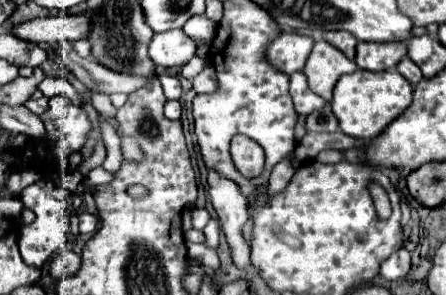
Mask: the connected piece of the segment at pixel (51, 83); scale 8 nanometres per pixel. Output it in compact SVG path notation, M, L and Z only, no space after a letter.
M46 77L42 83L38 85L38 89L50 99L54 95L64 95L68 97L74 105L78 107L84 107L86 105L86 97L82 93L78 93L70 81L66 77Z

